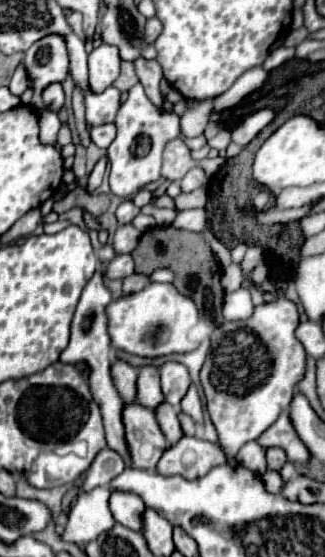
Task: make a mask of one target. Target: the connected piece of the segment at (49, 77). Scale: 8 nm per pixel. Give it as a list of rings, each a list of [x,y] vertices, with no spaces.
[[[43,37],[25,51],[23,67],[29,77],[29,87],[33,89],[31,105],[43,109],[41,93],[51,83],[65,83],[69,75],[69,57],[65,41],[61,37]]]

